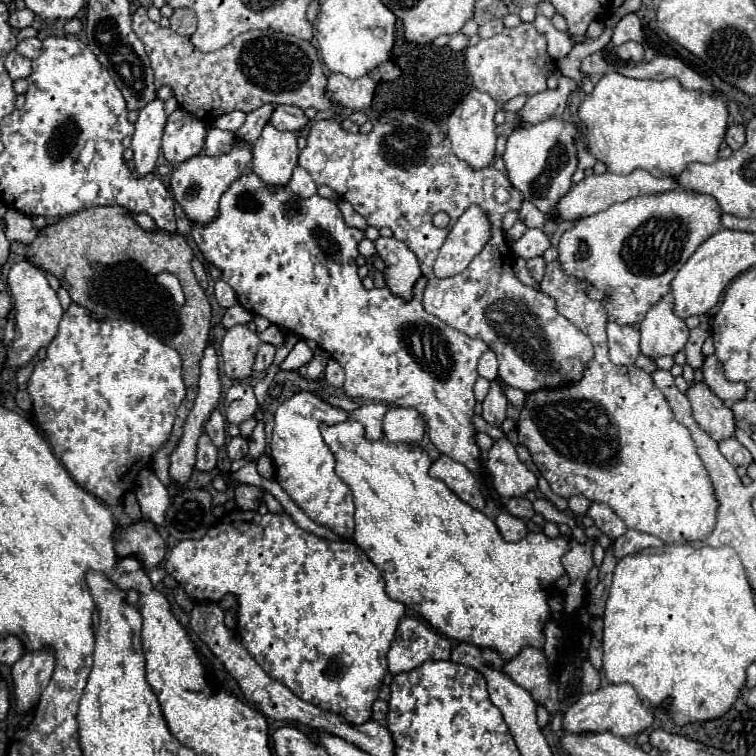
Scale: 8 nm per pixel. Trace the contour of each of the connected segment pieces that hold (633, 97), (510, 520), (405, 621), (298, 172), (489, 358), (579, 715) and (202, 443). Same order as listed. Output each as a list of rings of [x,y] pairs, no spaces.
[[[606,73],[594,85],[594,91],[584,96],[582,88],[570,95],[569,112],[574,115],[578,111],[580,123],[586,127],[590,153],[598,161],[602,161],[608,167],[608,171],[620,173],[620,175],[628,175],[634,169],[646,169],[652,173],[660,171],[664,175],[678,177],[684,171],[684,167],[692,161],[714,163],[728,127],[728,105],[722,97],[714,97],[706,91],[688,91],[680,85],[678,79],[664,79],[664,81],[640,79],[638,81],[638,79],[624,77],[620,73]]]
[[[506,511],[496,517],[496,527],[498,527],[498,531],[500,531],[504,541],[520,541],[528,533],[526,523],[522,519],[506,513]]]
[[[402,617],[396,639],[386,655],[388,671],[402,673],[420,667],[428,659],[448,661],[452,653],[452,643],[438,631],[430,629],[426,623],[414,617]]]
[[[298,165],[292,173],[288,189],[298,197],[312,197],[316,193],[316,183],[314,183],[312,175],[308,171],[304,171],[304,167]]]
[[[490,349],[478,361],[478,375],[488,379],[488,381],[498,377],[498,361],[496,361],[496,355]]]
[[[630,683],[622,685],[606,685],[594,693],[584,693],[574,705],[568,707],[562,719],[562,729],[572,733],[596,733],[608,731],[618,737],[632,737],[646,731],[652,725],[654,711],[652,707],[642,701]]]
[[[204,433],[198,439],[198,453],[196,453],[196,469],[202,473],[208,473],[216,467],[216,459],[218,459],[218,449],[212,445],[210,437]]]

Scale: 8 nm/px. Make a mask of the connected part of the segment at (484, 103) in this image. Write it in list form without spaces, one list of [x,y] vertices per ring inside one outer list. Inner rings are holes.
[[[472,89],[448,117],[448,139],[452,143],[452,151],[456,157],[466,161],[474,169],[488,167],[494,159],[494,147],[496,147],[494,115],[496,111],[498,111],[498,103],[488,93]]]

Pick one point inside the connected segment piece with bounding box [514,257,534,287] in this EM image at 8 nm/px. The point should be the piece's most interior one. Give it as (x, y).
(520, 269)

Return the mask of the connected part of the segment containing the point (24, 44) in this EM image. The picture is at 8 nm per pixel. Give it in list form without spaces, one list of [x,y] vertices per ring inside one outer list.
[[[22,39],[18,45],[16,45],[16,51],[22,55],[22,57],[28,57],[28,59],[36,59],[40,55],[40,39]]]

